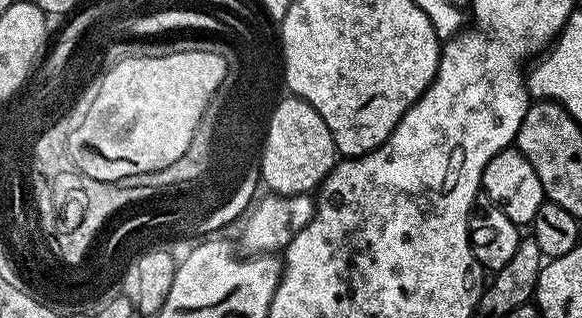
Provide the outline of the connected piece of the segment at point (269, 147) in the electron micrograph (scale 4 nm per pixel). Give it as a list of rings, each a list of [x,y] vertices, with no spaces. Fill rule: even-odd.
[[[286,95],[269,114],[260,152],[260,181],[271,194],[281,197],[310,193],[334,170],[336,150],[334,140],[318,112],[299,97]]]

